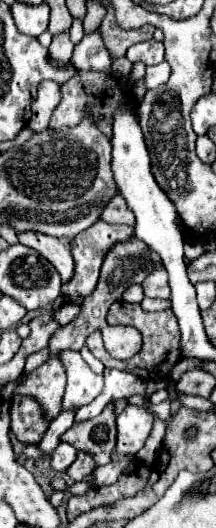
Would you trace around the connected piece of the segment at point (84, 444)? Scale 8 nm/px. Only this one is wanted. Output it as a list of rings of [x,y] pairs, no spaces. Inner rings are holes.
[[[110,401],[104,411],[88,421],[74,423],[62,437],[62,441],[74,445],[94,457],[96,465],[106,465],[116,445],[116,411],[114,401]]]

